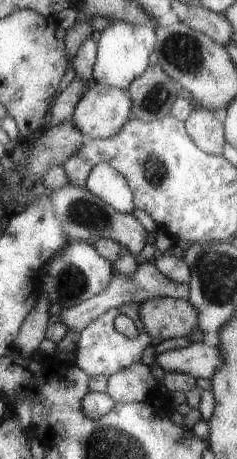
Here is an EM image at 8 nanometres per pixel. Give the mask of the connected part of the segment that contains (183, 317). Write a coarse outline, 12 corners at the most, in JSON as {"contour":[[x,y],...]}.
{"contour":[[183,299],[138,304],[146,333],[159,341],[192,337],[198,312]]}

